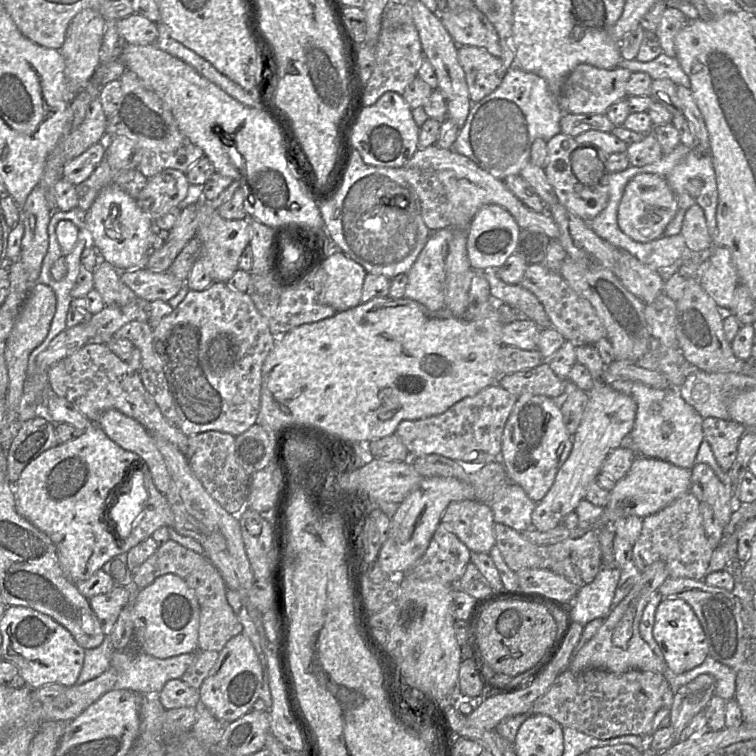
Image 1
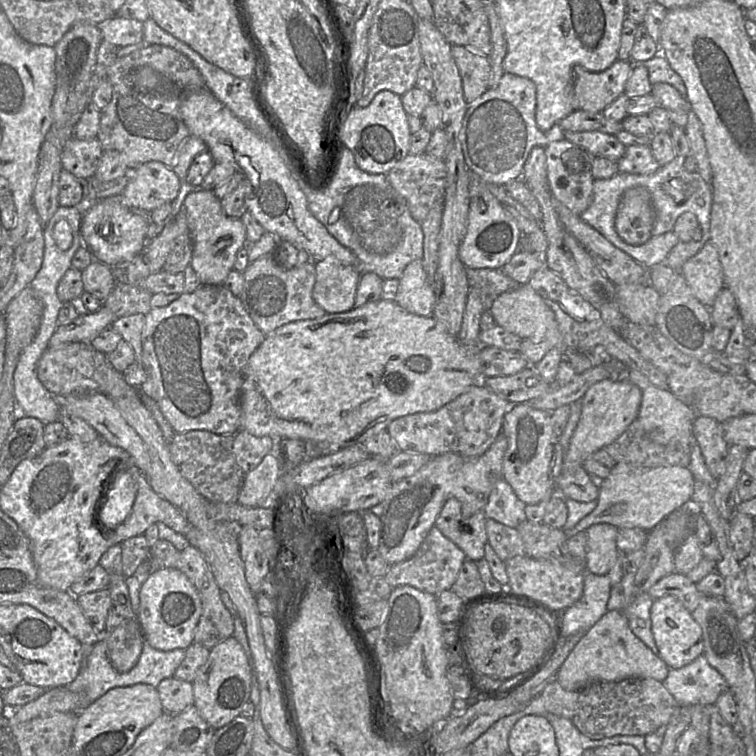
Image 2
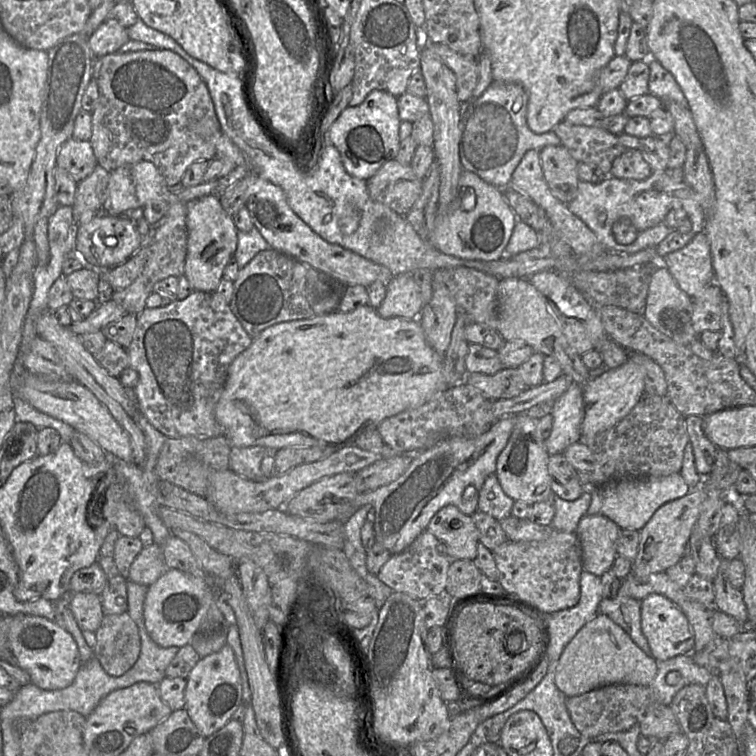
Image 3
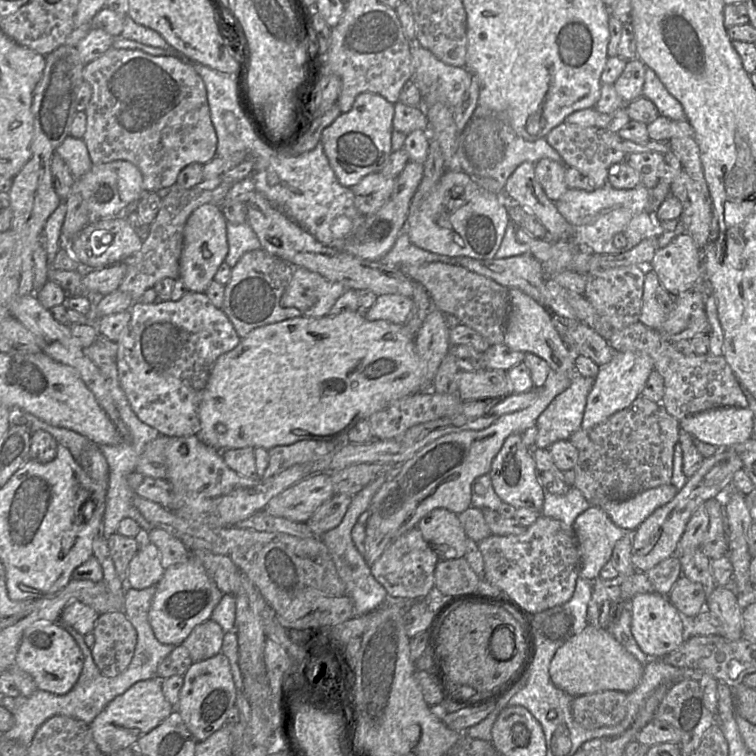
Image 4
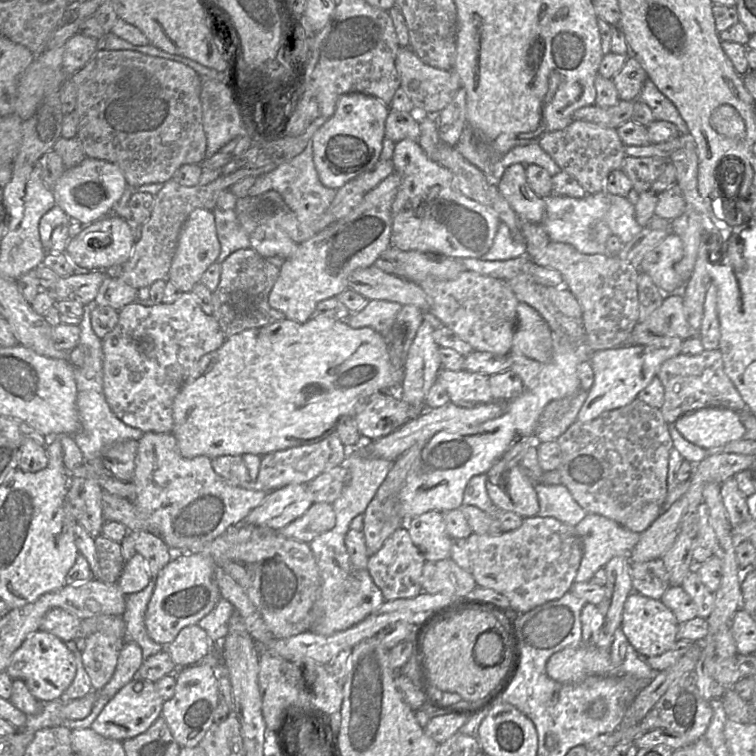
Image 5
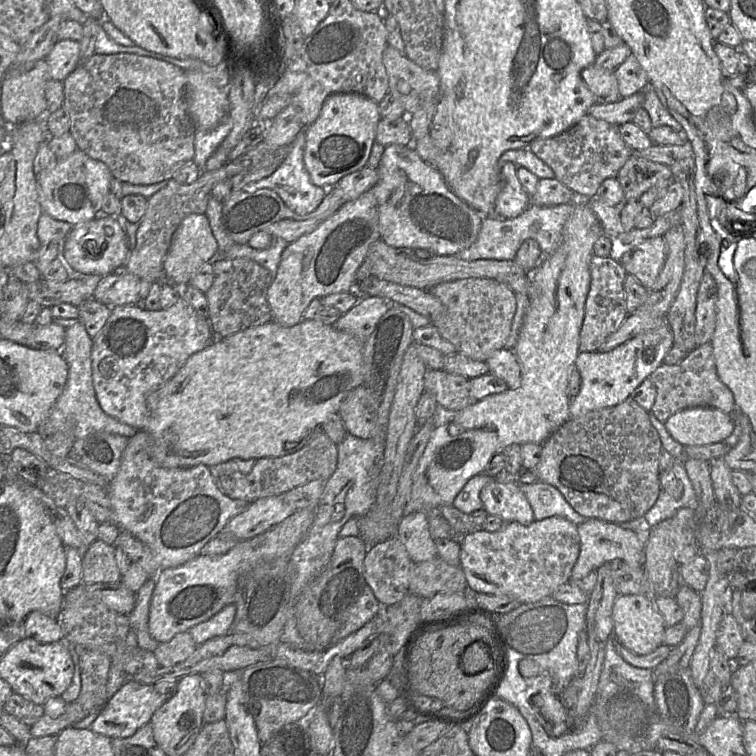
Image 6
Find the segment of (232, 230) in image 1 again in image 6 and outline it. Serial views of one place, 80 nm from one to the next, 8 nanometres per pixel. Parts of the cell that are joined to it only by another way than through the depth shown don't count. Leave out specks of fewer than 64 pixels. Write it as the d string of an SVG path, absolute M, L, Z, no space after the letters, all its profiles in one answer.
M189 214L177 227L164 259L166 276L177 287L188 285L193 275L218 253L218 243L205 214Z

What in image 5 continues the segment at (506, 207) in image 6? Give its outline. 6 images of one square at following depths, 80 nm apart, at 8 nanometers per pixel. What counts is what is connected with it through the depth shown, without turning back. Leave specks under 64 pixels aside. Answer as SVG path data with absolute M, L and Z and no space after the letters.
M520 163L509 166L498 182L498 188L521 219L539 224L546 214L546 201L527 183L525 168L526 165Z

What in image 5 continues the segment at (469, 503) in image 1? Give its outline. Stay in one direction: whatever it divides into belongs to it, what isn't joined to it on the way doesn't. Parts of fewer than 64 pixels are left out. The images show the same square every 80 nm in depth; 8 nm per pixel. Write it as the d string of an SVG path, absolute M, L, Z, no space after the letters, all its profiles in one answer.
M428 511L405 524L414 545L426 561L450 558L452 538L446 531L443 512Z

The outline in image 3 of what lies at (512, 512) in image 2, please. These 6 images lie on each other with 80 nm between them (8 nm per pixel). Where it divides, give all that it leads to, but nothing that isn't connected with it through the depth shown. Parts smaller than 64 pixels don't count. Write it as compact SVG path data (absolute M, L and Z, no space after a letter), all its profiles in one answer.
M495 474L486 477L478 492L477 508L497 520L511 516L514 500L502 490Z

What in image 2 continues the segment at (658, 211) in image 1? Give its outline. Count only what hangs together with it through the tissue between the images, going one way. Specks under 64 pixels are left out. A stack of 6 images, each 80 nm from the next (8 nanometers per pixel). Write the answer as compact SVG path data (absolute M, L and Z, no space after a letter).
M644 187L628 189L622 196L615 218L615 230L630 245L643 244L652 236L655 212L649 191Z

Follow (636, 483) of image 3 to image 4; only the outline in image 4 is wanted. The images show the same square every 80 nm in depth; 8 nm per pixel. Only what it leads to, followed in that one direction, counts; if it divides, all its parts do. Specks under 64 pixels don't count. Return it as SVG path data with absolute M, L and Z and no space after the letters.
M672 484L645 490L627 499L609 502L600 508L621 529L635 531L656 509L678 493Z

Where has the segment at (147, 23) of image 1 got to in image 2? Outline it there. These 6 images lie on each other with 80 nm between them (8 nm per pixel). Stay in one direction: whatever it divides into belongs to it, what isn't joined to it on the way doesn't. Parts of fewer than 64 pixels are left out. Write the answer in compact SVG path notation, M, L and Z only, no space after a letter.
M114 16L98 26L102 41L119 48L143 42L143 22Z

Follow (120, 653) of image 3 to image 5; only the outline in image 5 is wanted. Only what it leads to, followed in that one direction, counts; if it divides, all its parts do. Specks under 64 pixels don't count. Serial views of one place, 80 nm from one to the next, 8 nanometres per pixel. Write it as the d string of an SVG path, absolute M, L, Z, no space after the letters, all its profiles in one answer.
M96 632L86 638L82 662L92 691L104 687L114 674L119 654L126 643L125 637Z

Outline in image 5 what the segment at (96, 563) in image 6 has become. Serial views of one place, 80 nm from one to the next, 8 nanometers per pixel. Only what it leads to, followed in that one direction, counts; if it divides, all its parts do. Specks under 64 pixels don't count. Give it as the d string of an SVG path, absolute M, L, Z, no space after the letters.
M100 535L95 539L95 547L100 567L99 580L104 583L118 583L125 565L121 545Z

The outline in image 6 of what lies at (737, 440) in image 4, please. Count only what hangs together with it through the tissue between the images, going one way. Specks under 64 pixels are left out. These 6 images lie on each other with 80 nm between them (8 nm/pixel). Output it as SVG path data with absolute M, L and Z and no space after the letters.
M710 407L688 408L671 416L665 422L665 428L683 446L717 444L732 434L732 416Z

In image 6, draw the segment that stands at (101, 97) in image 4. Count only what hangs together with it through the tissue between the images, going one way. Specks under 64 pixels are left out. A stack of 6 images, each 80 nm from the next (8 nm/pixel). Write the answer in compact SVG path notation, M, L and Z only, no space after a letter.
M131 53L93 54L88 59L83 60L63 82L63 107L66 108L70 115L70 133L79 150L89 157L103 162L109 168L113 177L119 181L135 185L149 185L169 181L178 169L189 162L193 162L195 153L194 138L197 129L187 109L185 88L186 71L163 60Z

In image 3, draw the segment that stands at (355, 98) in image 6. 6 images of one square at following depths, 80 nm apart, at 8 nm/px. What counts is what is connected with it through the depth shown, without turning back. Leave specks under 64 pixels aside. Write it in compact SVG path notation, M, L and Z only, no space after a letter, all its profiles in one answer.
M373 90L362 104L347 107L328 131L328 140L338 150L346 172L368 180L388 161L394 160L400 146L397 98L386 91Z

